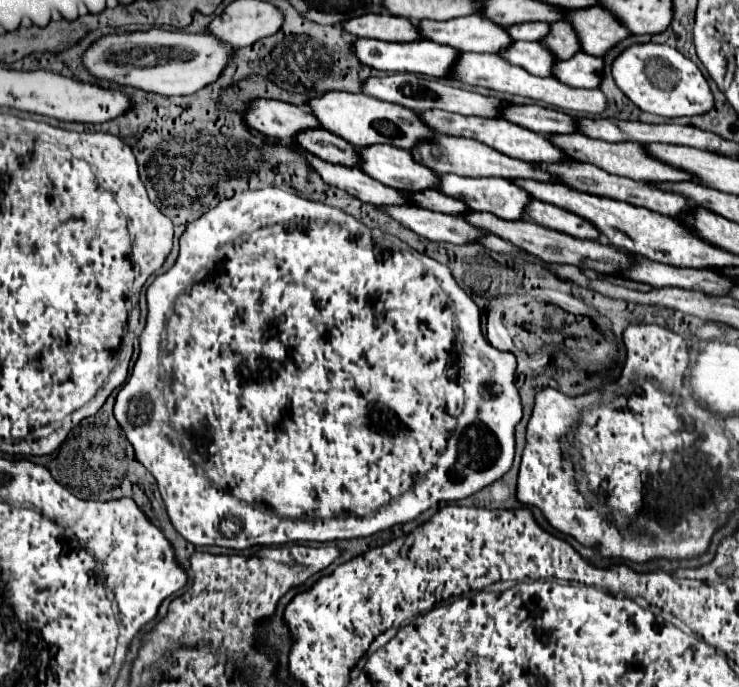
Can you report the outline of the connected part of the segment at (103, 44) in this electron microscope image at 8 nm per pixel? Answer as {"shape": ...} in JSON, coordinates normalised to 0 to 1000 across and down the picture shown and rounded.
{"shape":[[[204,41],[137,52],[112,76],[110,93],[134,116],[156,119],[161,125],[183,125],[223,140],[248,140],[261,137],[294,116],[313,76],[313,67],[296,61],[286,49],[253,49]]]}

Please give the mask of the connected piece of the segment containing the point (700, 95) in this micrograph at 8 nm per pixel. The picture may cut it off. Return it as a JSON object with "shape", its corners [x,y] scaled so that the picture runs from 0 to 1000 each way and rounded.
{"shape":[[[854,64],[829,87],[827,105],[840,134],[873,163],[913,172],[954,166],[965,157],[965,137],[949,102],[903,64]]]}

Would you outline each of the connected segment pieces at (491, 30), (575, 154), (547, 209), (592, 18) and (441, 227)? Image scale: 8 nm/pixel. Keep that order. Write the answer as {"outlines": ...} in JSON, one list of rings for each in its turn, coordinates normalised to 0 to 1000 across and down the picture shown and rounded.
{"outlines":[[[[637,20],[629,26],[613,26],[608,32],[570,29],[564,35],[564,41],[570,41],[572,58],[605,64],[621,76],[673,79],[675,73],[681,73],[691,64],[691,55],[683,41],[678,41],[645,20]]],[[[740,195],[740,201],[748,201],[748,207],[754,207],[754,213],[759,213],[759,218],[765,218],[765,224],[770,224],[770,230],[783,233],[783,236],[805,239],[805,242],[821,247],[824,253],[846,256],[846,259],[854,259],[854,262],[873,262],[873,265],[924,265],[924,262],[935,262],[935,256],[930,250],[908,245],[908,242],[881,230],[873,221],[873,215],[867,210],[859,210],[859,207],[819,207],[819,204],[797,201],[792,195]]],[[[719,291],[716,300],[710,300],[710,314],[724,326],[732,326],[732,329],[754,335],[754,338],[765,338],[770,344],[781,344],[781,346],[792,346],[792,349],[811,346],[811,338],[802,326],[797,326],[794,320],[789,320],[786,314],[781,314],[770,306],[762,306],[756,300],[740,297],[740,294]]],[[[797,9],[797,15],[770,15],[770,26],[765,32],[773,32],[775,44],[781,44],[786,73],[802,82],[816,82],[827,67],[854,49],[813,9]]],[[[513,300],[513,306],[521,306],[521,311],[526,311],[532,320],[586,352],[629,355],[656,344],[656,338],[635,329],[627,317],[613,317],[608,311],[575,306],[567,300]]]]}

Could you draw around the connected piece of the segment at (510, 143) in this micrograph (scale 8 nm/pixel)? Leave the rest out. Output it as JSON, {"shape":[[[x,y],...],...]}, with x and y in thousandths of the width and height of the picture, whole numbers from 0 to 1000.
{"shape":[[[578,160],[570,163],[570,172],[575,172],[575,178],[581,178],[581,183],[586,183],[586,189],[591,189],[591,195],[605,195],[605,198],[627,198],[627,201],[643,201],[686,227],[710,233],[710,236],[756,236],[756,233],[767,233],[767,227],[751,215],[735,195],[727,195],[721,189],[713,189],[708,183],[691,180],[681,172],[640,172],[640,169],[627,169],[627,166],[608,166],[602,160]]]}

